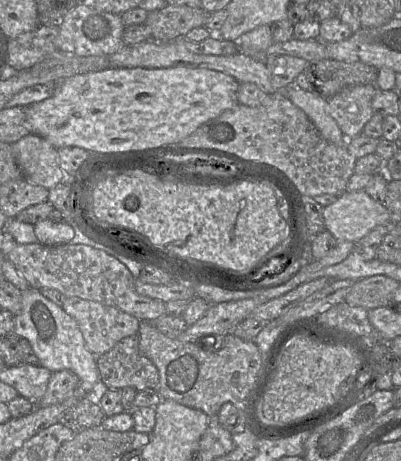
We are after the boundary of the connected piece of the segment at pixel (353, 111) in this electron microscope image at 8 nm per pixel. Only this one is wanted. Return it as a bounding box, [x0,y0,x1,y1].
[327,84,377,139]

